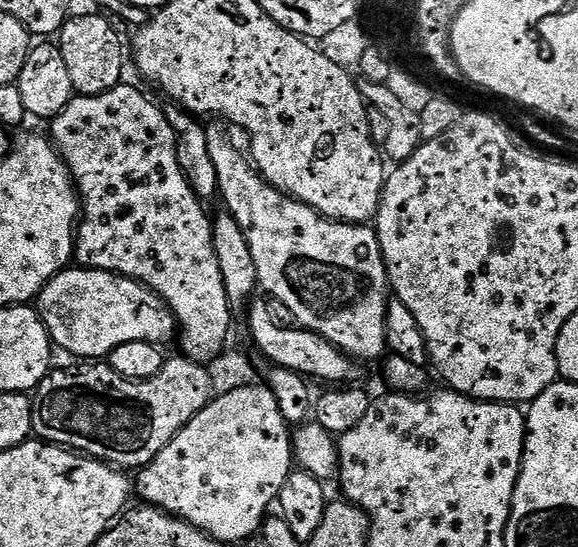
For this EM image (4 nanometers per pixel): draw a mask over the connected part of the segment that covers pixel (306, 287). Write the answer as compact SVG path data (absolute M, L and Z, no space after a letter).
M211 127L207 129L207 138L209 155L213 155L213 167L217 167L219 176L218 194L223 197L228 207L226 210L238 222L253 251L262 292L264 289L272 293L275 301L285 303L285 307L295 313L295 320L302 328L329 339L350 357L363 363L375 361L379 356L382 358L389 349L387 309L393 300L393 290L378 232L367 223L332 221L323 217L305 202L295 200L264 180L245 153L243 158L242 151L227 141L225 134Z

